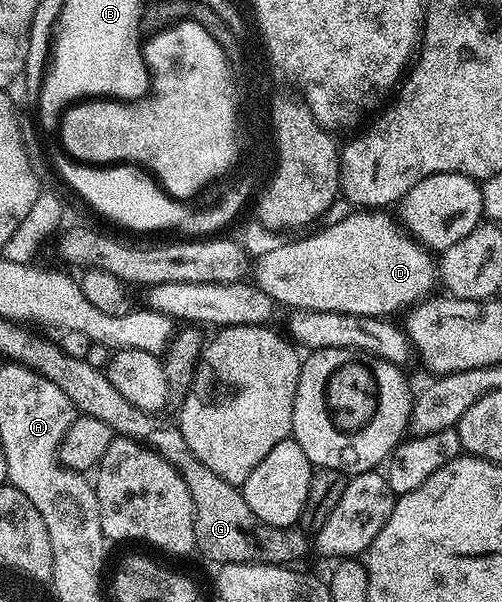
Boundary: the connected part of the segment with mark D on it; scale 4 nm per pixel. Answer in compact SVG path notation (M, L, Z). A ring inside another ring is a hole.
M353 210L350 214L350 218L342 218L342 222L337 222L335 226L326 226L325 228L317 227L315 230L316 232L309 231L307 234L309 236L304 236L301 238L301 240L291 240L289 239L285 244L280 246L278 250L270 250L270 254L266 254L265 256L259 257L255 261L254 264L254 276L256 272L256 277L254 277L255 283L266 293L270 294L270 298L274 298L276 300L277 305L283 306L284 304L286 307L288 307L288 310L299 310L302 312L337 312L338 314L350 314L351 316L378 316L381 318L392 318L395 317L395 312L400 312L403 310L403 308L406 308L405 310L411 309L413 306L416 306L421 303L425 298L431 297L433 295L432 287L435 286L435 284L438 284L438 264L437 261L434 259L433 253L429 251L429 249L425 248L423 244L420 243L419 240L416 239L415 236L412 235L411 232L408 231L408 229L404 226L403 223L395 215L391 216L391 211L388 210Z

